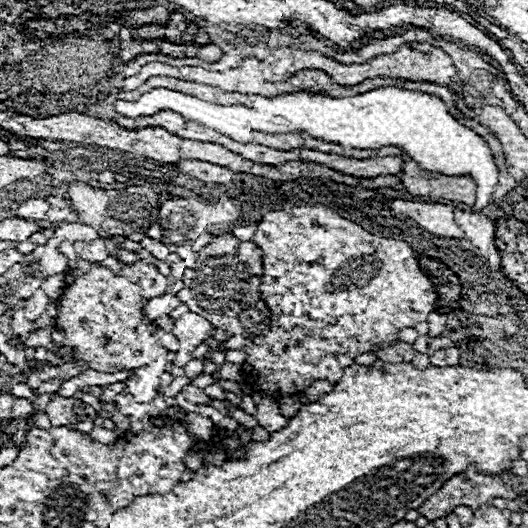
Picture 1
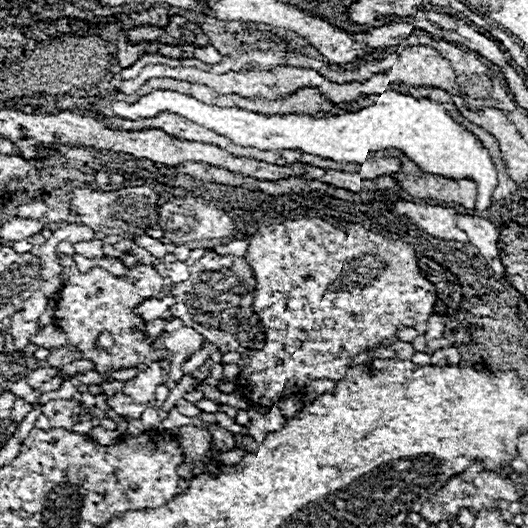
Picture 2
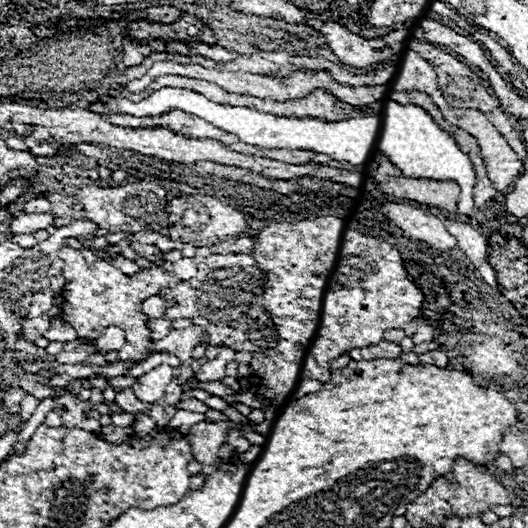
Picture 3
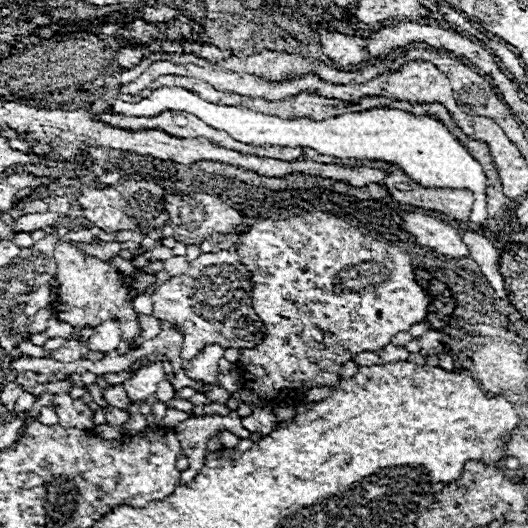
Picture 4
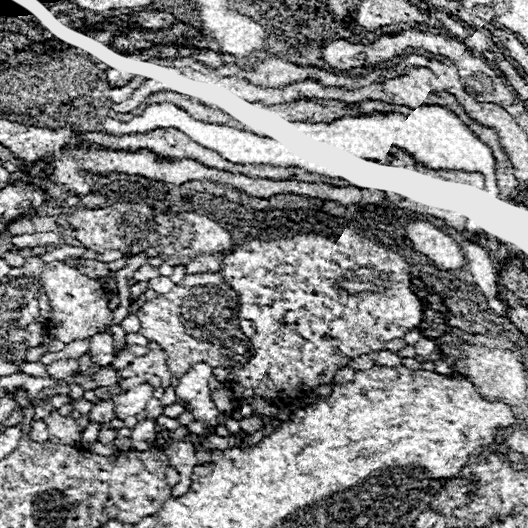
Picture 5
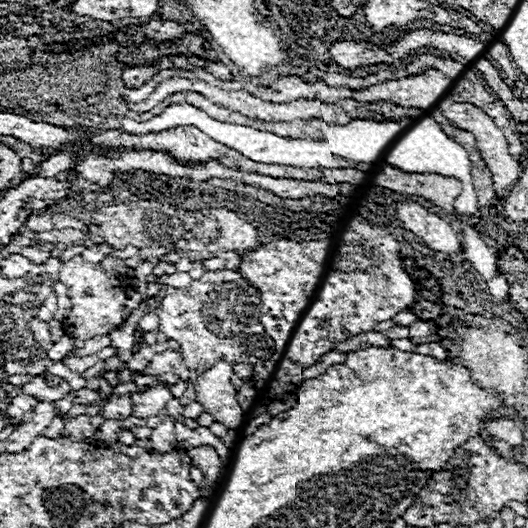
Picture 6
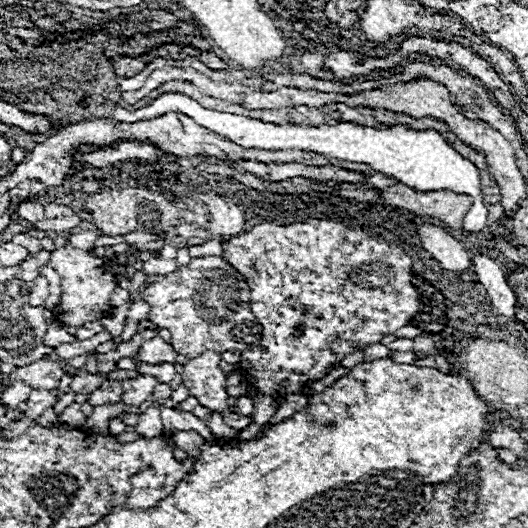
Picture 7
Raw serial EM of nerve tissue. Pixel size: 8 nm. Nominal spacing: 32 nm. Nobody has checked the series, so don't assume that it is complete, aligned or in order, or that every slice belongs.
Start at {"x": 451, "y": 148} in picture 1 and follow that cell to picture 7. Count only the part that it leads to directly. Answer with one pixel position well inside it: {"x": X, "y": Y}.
{"x": 424, "y": 160}

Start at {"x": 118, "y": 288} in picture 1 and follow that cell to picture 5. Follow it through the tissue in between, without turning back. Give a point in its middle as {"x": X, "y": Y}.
{"x": 80, "y": 307}

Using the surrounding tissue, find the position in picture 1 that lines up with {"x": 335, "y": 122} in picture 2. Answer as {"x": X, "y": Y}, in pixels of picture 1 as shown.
{"x": 340, "y": 108}

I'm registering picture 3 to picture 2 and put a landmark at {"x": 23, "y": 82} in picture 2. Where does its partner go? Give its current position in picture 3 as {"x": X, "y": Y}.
{"x": 29, "y": 76}

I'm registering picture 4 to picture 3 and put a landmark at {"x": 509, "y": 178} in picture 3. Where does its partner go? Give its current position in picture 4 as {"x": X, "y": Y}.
{"x": 522, "y": 184}

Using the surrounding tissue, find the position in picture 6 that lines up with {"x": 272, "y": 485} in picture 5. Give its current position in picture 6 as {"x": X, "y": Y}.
{"x": 258, "y": 482}

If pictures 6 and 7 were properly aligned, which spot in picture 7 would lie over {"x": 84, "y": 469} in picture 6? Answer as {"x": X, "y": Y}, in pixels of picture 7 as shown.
{"x": 77, "y": 457}

